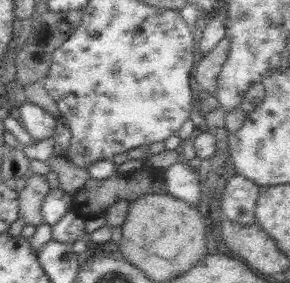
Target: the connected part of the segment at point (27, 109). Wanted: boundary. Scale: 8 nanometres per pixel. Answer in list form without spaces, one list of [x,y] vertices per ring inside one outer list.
[[[23,101],[19,104],[18,112],[20,120],[32,132],[36,140],[42,141],[56,135],[58,117],[48,112],[47,109],[32,101]]]

